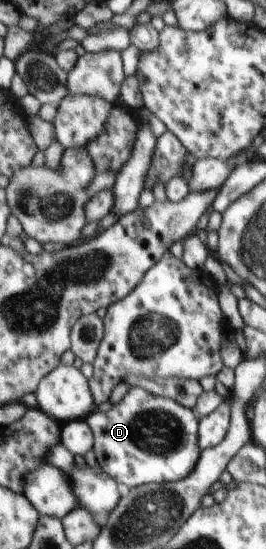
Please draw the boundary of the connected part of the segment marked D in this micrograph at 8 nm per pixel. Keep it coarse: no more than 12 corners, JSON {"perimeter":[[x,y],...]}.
{"perimeter":[[131,387],[86,421],[97,469],[129,489],[183,480],[199,422]]}

